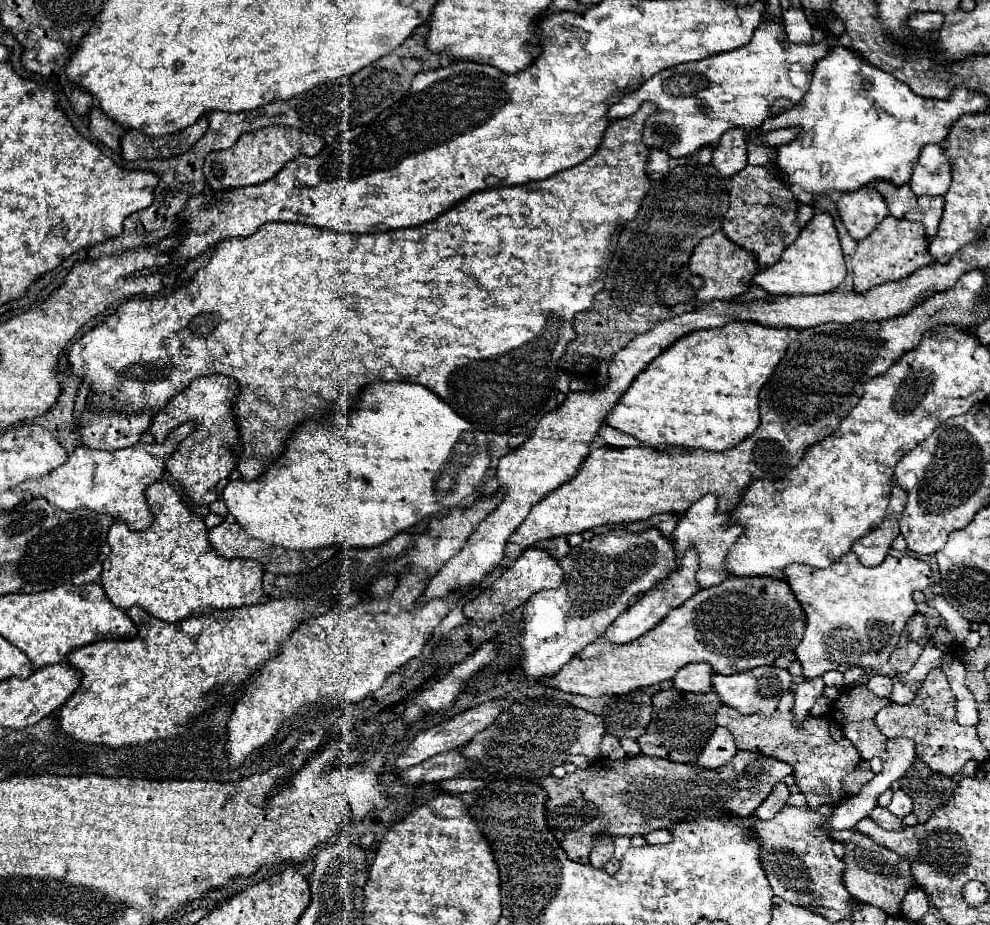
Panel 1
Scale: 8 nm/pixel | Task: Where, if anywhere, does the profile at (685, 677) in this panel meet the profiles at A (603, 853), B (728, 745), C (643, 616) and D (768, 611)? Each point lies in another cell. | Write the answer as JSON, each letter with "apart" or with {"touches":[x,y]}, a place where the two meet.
{"A":"apart","B":"apart","C":"apart","D":{"touches":[693,662]}}

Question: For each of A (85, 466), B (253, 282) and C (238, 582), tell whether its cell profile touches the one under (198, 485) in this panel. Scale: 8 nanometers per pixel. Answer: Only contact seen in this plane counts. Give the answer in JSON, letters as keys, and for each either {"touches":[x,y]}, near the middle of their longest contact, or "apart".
{"A":{"touches":[180,441]},"B":{"touches":[231,406]},"C":{"touches":[183,495]}}

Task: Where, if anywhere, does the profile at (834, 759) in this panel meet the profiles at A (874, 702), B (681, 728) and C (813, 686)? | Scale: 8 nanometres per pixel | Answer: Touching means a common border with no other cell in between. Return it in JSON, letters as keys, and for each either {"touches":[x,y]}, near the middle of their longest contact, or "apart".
{"A":{"touches":[854,746]},"B":{"touches":[716,713]},"C":{"touches":[791,714]}}

